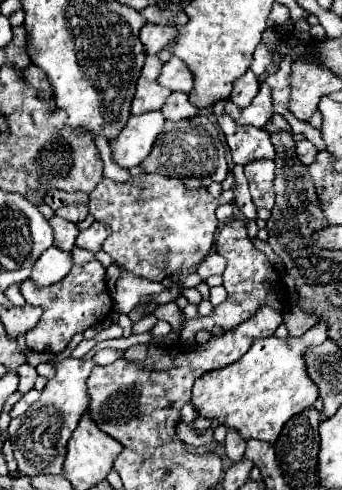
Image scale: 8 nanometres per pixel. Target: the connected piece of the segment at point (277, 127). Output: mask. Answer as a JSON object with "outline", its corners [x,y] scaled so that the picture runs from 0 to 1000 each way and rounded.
{"outline":[[[804,233],[804,237],[792,241],[792,249],[775,257],[775,265],[781,265],[787,273],[804,273],[804,269],[851,269],[851,257],[845,257],[845,249],[839,249],[827,237]]]}

